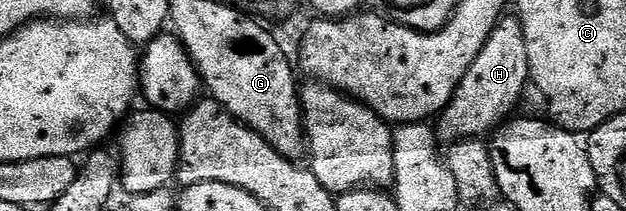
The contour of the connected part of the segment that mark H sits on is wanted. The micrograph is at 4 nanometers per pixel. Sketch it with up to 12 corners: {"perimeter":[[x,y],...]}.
{"perimeter":[[503,18],[436,125],[493,133],[528,88],[522,22]]}

